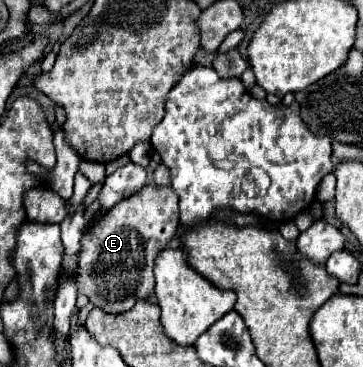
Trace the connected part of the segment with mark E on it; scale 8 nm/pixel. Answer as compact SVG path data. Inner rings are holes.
M150 184L130 196L128 200L118 202L114 208L98 214L82 236L82 248L76 256L76 272L68 276L60 270L58 284L54 288L52 300L58 294L58 288L72 280L78 288L78 294L86 294L88 300L102 308L108 314L124 314L134 308L136 302L148 300L154 292L154 260L156 254L168 246L178 228L178 198L170 186L158 188Z

